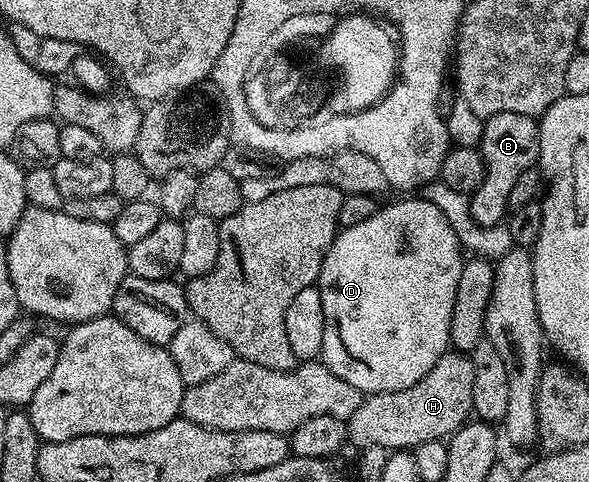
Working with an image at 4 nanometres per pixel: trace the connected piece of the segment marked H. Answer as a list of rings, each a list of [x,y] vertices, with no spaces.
[[[467,352],[443,353],[414,387],[402,391],[370,393],[348,417],[348,440],[357,450],[380,447],[387,451],[411,451],[427,441],[438,441],[456,432],[473,416],[474,363]]]

